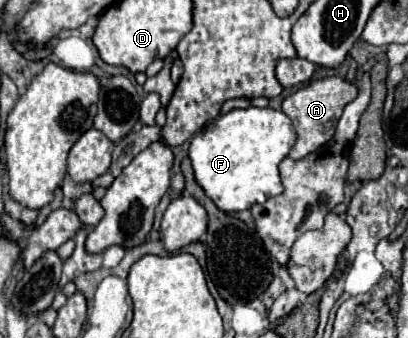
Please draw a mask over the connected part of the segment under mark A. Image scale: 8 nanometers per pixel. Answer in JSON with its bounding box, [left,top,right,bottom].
[283,77,359,159]

